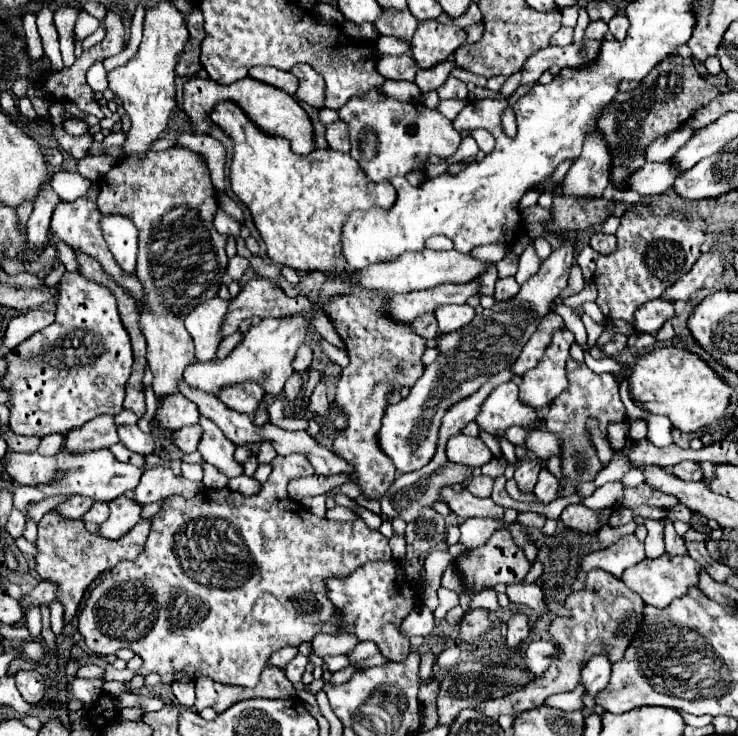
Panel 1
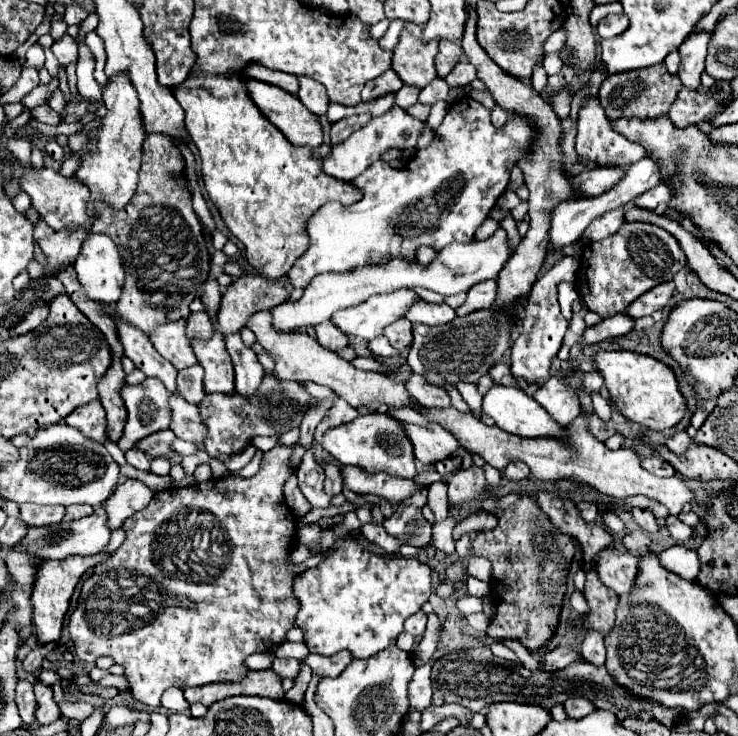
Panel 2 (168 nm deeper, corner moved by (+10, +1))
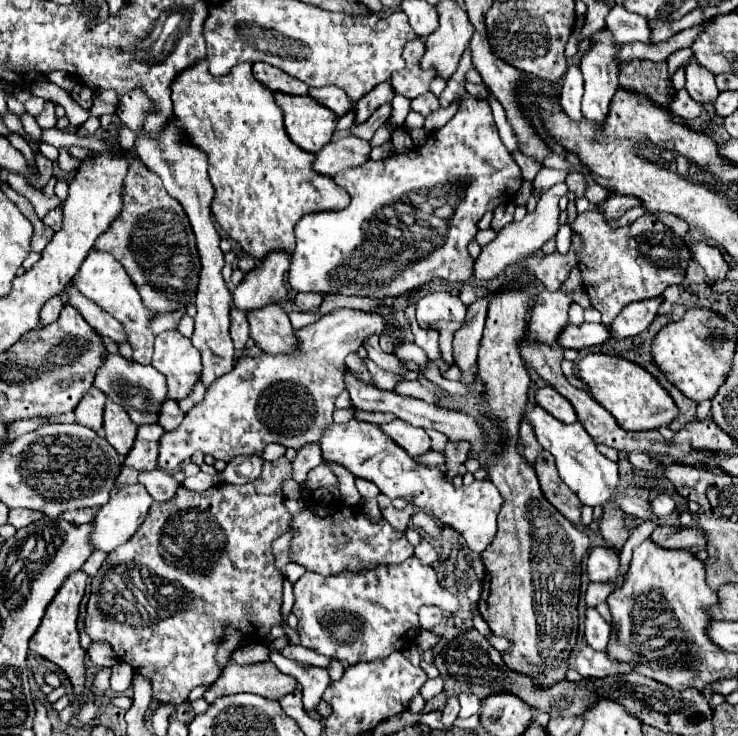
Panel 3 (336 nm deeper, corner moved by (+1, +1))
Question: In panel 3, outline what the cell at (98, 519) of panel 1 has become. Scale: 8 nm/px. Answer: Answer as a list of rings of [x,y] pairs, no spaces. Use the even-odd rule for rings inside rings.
[[[75,509],[75,511],[65,511],[61,515],[65,521],[75,523],[75,525],[83,525],[83,523],[91,523],[95,517],[95,509]]]

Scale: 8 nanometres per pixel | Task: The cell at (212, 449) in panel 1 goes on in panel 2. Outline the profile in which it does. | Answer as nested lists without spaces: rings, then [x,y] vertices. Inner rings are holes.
[[[180,395],[170,397],[170,407],[172,407],[170,429],[176,433],[176,437],[202,445],[202,439],[206,439],[206,427],[202,427],[202,419],[198,419],[198,407],[188,403]]]

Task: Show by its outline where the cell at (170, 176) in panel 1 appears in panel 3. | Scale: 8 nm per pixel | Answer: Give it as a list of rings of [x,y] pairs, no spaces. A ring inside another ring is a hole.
[[[133,159],[125,175],[121,213],[111,227],[97,237],[93,249],[107,251],[119,259],[137,285],[145,305],[157,313],[185,309],[195,297],[201,263],[187,215],[181,203],[167,195],[159,175],[149,171],[139,159]]]

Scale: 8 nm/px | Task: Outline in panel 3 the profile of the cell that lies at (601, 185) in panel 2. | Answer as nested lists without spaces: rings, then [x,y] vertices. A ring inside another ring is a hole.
[[[569,173],[569,175],[565,177],[565,183],[567,183],[569,191],[575,193],[577,197],[583,197],[583,195],[585,195],[585,179],[583,179],[581,173]]]

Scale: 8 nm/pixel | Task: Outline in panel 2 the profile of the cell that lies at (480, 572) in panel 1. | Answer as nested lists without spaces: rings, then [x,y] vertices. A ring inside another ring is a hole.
[[[472,555],[468,559],[468,563],[466,563],[466,573],[468,575],[474,575],[480,581],[490,583],[490,571],[492,571],[492,563],[488,559],[482,559],[482,557]]]

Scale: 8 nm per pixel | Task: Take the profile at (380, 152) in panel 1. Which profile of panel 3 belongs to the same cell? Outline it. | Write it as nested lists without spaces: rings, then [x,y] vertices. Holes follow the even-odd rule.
[[[351,135],[339,141],[331,141],[319,153],[315,153],[313,169],[321,175],[333,177],[339,171],[359,167],[361,163],[369,161],[369,153],[371,153],[369,141]]]

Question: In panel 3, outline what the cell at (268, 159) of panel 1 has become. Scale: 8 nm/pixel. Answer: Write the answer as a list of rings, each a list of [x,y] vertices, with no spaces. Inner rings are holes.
[[[199,59],[187,67],[171,83],[173,99],[173,117],[183,131],[183,137],[191,145],[199,147],[209,161],[209,181],[215,189],[211,201],[211,213],[217,219],[219,227],[233,237],[243,251],[255,259],[263,259],[275,249],[287,253],[295,251],[295,223],[315,211],[335,211],[349,205],[349,195],[339,187],[331,177],[323,177],[311,169],[313,155],[299,149],[283,127],[283,113],[273,99],[273,93],[267,91],[251,71],[251,63],[239,63],[223,77],[213,77],[207,69],[207,59]]]

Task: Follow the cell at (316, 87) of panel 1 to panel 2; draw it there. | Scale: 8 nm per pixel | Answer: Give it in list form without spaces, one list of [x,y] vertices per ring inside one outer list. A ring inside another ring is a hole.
[[[304,75],[298,77],[300,81],[300,91],[298,91],[298,99],[314,113],[314,115],[324,115],[328,109],[328,95],[324,85],[320,85],[314,79],[306,79]]]

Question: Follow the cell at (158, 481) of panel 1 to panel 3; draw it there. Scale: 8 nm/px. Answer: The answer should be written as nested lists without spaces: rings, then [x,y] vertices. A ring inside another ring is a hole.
[[[137,483],[137,485],[125,485],[121,487],[95,515],[93,519],[93,531],[91,531],[91,537],[89,537],[89,543],[93,549],[97,551],[105,551],[105,553],[111,553],[115,547],[127,543],[135,531],[139,529],[139,525],[143,523],[143,519],[147,517],[149,513],[149,507],[151,507],[153,499],[151,495],[147,493],[147,489]]]

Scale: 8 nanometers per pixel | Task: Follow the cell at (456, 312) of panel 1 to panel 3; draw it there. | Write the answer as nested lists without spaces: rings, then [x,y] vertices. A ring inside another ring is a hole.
[[[447,291],[427,293],[417,299],[417,321],[419,323],[435,323],[435,321],[465,321],[465,311],[459,297],[453,297]]]

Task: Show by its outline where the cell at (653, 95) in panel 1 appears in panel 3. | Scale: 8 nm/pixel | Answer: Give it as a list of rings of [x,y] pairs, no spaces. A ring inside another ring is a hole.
[[[633,59],[629,63],[621,63],[619,85],[623,89],[633,89],[659,105],[667,105],[671,99],[667,93],[667,83],[665,61],[653,63],[645,59]]]

